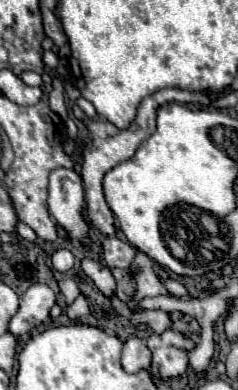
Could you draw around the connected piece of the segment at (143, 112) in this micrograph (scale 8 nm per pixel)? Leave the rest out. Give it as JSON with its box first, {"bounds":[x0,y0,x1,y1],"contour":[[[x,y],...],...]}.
{"bounds":[82,89,222,235],"contour":[[[162,89],[162,91],[156,91],[154,95],[146,97],[140,107],[138,107],[138,115],[136,115],[136,121],[126,129],[126,131],[118,131],[118,127],[114,127],[112,123],[106,123],[104,119],[94,119],[90,121],[88,129],[90,129],[90,135],[92,135],[92,141],[90,145],[86,145],[84,149],[84,165],[82,165],[82,179],[84,179],[84,191],[86,191],[86,211],[88,211],[88,217],[92,221],[94,227],[100,229],[102,235],[114,235],[116,233],[116,225],[114,225],[114,215],[110,211],[110,207],[106,205],[106,199],[104,199],[104,193],[102,193],[102,179],[104,179],[104,173],[110,171],[114,165],[130,159],[134,155],[134,151],[140,147],[140,143],[144,139],[150,137],[150,127],[156,125],[156,109],[168,101],[180,101],[180,103],[188,103],[188,101],[196,101],[196,103],[208,103],[216,97],[222,97],[222,95],[212,95],[212,93],[204,93],[204,91],[180,91],[180,89]]]}

